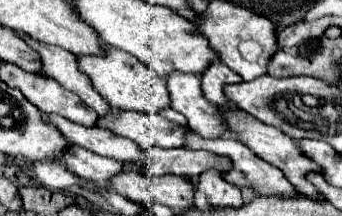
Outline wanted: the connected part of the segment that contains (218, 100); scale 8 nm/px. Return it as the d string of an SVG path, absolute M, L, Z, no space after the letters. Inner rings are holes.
M214 63L214 67L210 67L206 75L202 75L202 89L206 99L210 99L210 103L218 107L232 107L230 99L224 95L224 87L240 81L242 77L234 73L230 67L226 67L224 63Z

